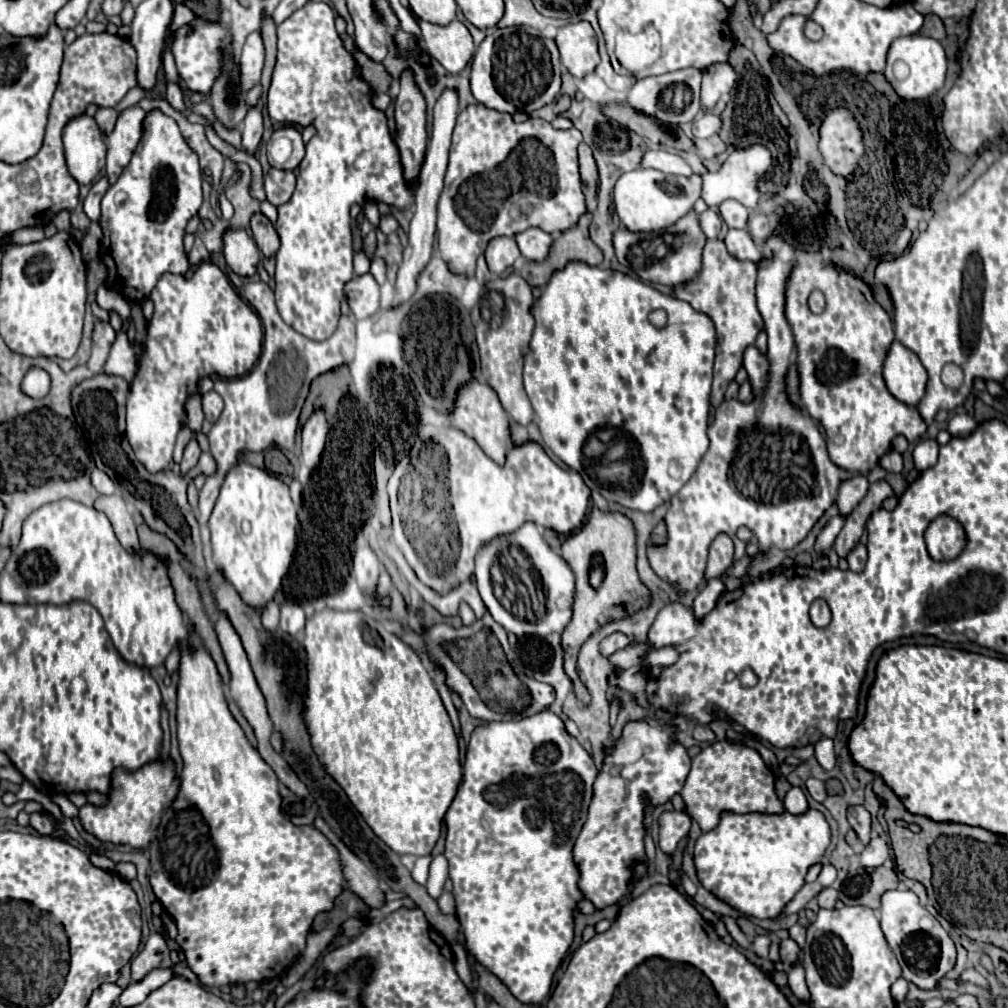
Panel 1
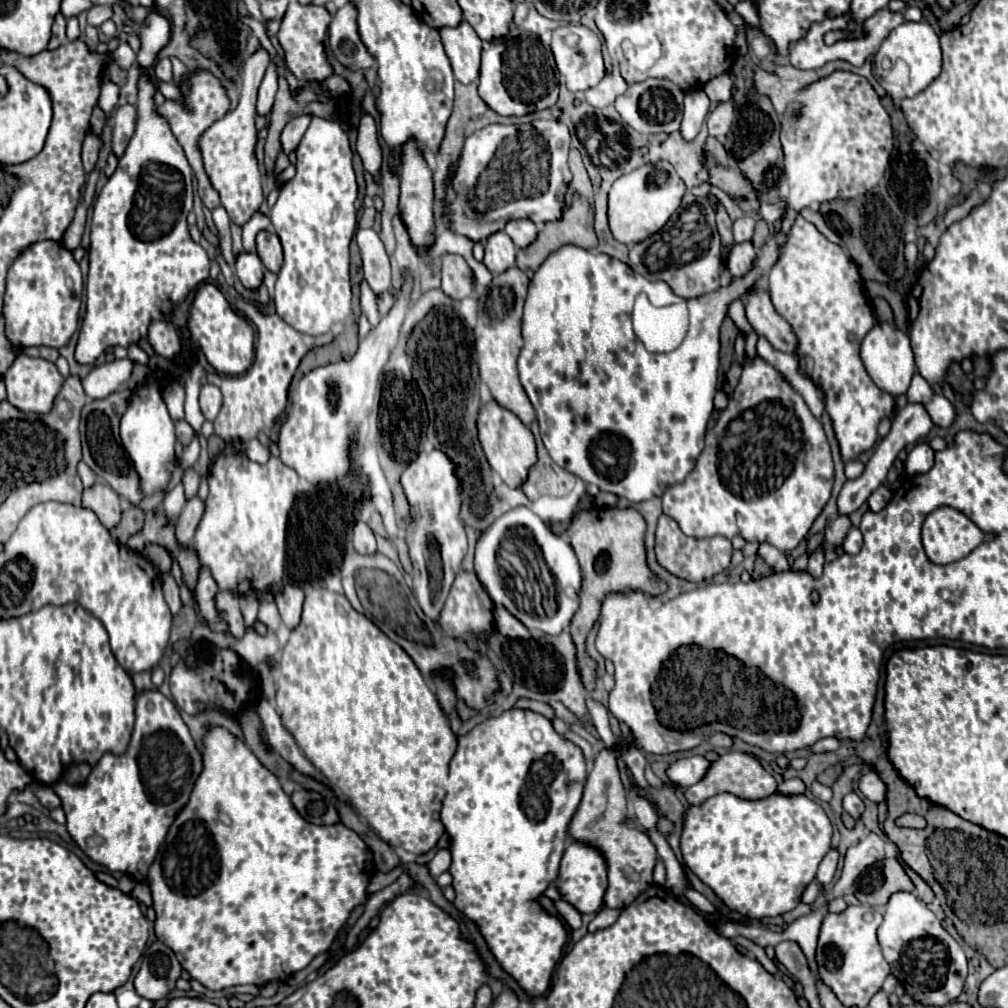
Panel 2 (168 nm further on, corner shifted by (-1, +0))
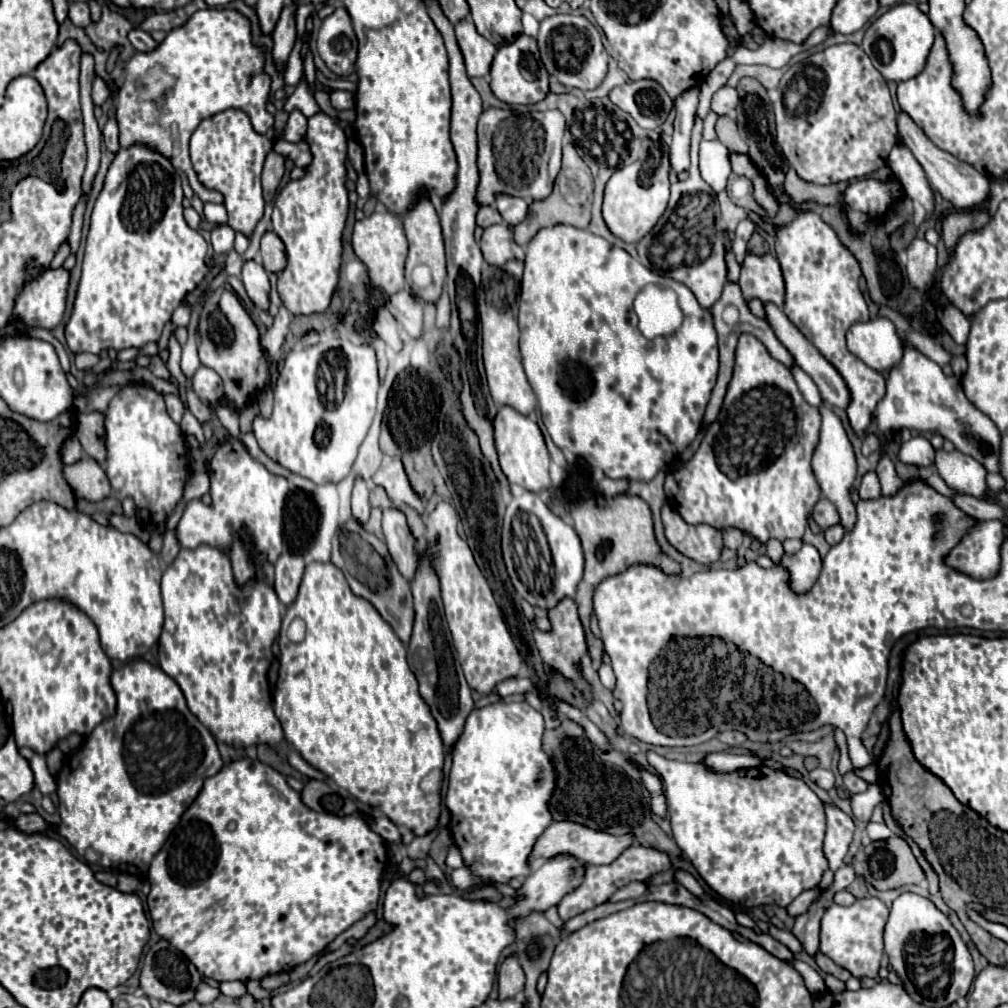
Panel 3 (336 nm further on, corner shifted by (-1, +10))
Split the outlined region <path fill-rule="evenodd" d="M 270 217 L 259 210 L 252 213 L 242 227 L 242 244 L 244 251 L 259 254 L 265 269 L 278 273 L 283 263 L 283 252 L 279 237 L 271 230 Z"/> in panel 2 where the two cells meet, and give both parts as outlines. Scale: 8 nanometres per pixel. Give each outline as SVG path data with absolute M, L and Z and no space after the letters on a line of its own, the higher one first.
M256 210L249 221L244 224L242 231L242 244L244 251L256 251L256 234L263 230L271 230L271 216L265 216L263 212Z
M263 230L256 234L256 252L265 269L278 273L283 263L282 245L273 230Z

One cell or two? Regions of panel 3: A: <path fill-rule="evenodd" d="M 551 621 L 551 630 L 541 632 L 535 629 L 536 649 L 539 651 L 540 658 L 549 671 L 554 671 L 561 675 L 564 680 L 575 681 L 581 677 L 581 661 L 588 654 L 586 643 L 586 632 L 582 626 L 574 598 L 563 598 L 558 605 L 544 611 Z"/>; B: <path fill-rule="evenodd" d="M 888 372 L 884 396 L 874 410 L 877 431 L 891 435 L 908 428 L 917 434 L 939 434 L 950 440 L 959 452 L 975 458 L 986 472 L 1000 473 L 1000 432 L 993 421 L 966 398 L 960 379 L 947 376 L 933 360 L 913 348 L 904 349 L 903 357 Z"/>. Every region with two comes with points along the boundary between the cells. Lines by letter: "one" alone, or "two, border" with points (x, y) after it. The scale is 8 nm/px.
A: one
B: one

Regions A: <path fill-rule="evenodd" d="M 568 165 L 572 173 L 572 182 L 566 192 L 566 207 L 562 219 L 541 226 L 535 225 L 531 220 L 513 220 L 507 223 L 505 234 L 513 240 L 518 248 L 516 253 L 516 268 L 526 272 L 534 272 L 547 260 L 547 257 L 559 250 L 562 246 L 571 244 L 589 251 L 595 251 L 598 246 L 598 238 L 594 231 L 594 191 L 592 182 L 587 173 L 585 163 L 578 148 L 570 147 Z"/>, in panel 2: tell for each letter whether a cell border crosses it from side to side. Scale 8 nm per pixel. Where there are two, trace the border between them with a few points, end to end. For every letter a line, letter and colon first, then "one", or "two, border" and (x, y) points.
A: two, border (539, 226), (536, 238), (525, 247), (518, 249)

